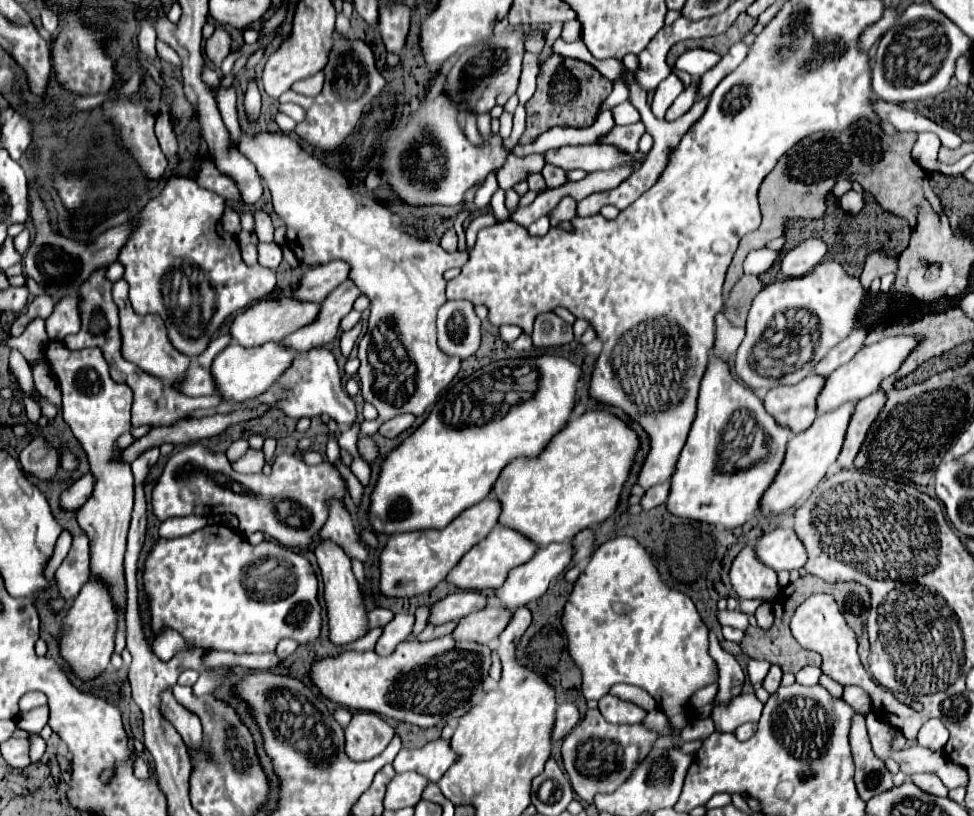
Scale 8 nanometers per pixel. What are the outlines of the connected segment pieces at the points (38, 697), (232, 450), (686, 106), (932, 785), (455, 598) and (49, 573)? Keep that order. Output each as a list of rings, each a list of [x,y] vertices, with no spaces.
[[[32,691],[24,695],[20,700],[20,710],[32,710],[47,704],[47,697],[42,692]]]
[[[238,440],[238,442],[234,442],[234,444],[228,448],[226,456],[228,456],[230,462],[236,462],[240,456],[244,456],[246,450],[248,450],[248,442],[246,442],[246,440]]]
[[[694,78],[692,84],[690,84],[690,86],[676,98],[676,102],[668,108],[668,112],[666,112],[666,116],[664,116],[668,122],[678,120],[680,116],[684,116],[684,114],[692,108],[692,104],[698,100],[698,82],[700,82],[700,80]]]
[[[928,772],[928,774],[916,774],[916,776],[910,776],[910,780],[920,788],[924,790],[926,794],[932,794],[932,796],[946,796],[948,794],[948,788],[942,784],[942,780]]]
[[[454,592],[432,604],[430,622],[444,624],[450,620],[460,620],[472,612],[486,608],[486,604],[488,598],[482,592]]]
[[[64,529],[56,542],[53,557],[45,570],[45,576],[48,580],[53,578],[55,571],[67,556],[71,548],[72,540],[73,537],[71,533],[67,529]]]

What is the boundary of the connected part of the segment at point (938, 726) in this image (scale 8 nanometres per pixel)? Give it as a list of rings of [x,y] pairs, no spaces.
[[[936,718],[928,720],[918,732],[918,744],[930,750],[942,750],[948,740],[948,730]]]

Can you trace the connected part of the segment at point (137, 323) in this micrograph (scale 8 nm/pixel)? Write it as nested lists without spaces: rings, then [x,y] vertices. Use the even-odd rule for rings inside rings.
[[[118,280],[112,288],[112,296],[114,296],[114,302],[118,304],[120,308],[120,332],[122,332],[122,356],[136,364],[140,370],[160,378],[166,386],[174,386],[184,378],[186,370],[190,368],[190,358],[184,356],[182,352],[178,352],[170,340],[168,340],[168,334],[166,334],[166,328],[164,328],[164,322],[160,316],[138,316],[132,306],[128,304],[128,282],[126,280]]]

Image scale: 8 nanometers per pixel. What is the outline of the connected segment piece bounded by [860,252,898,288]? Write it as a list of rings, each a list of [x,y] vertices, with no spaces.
[[[870,252],[860,280],[868,288],[876,276],[884,276],[884,274],[890,274],[890,272],[894,274],[896,268],[898,268],[898,258],[892,258],[886,252]]]

